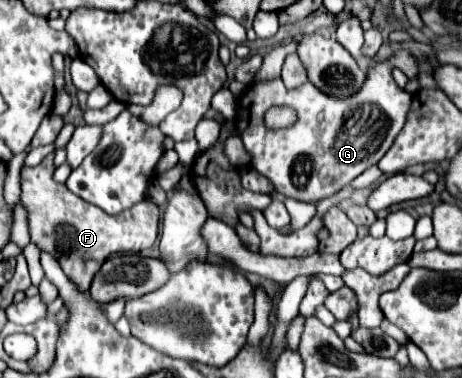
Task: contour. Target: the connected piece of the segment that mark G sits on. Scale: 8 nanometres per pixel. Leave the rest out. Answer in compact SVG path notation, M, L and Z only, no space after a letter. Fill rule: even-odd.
M398 51L390 61L374 63L368 71L364 89L348 97L348 101L336 101L336 97L328 97L326 93L320 93L320 89L316 89L312 83L304 83L298 89L286 89L282 79L248 85L248 89L238 97L236 129L242 137L246 151L252 155L252 167L264 177L268 177L274 183L278 193L282 193L284 197L292 197L296 201L318 203L320 199L338 193L352 179L356 179L364 169L376 165L384 157L384 153L390 149L392 141L396 139L396 133L400 133L406 121L412 97L396 85L392 77L394 67L400 67L408 77L414 77L418 73L416 59L408 51ZM272 105L292 105L298 111L298 123L292 125L290 129L280 129L280 131L266 129L264 113Z

